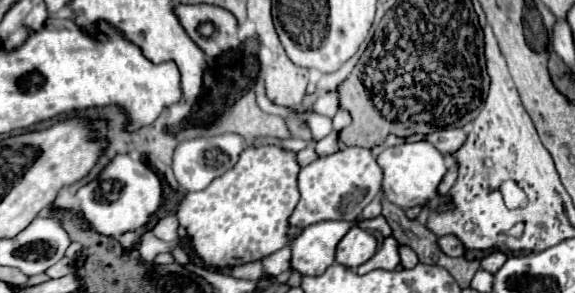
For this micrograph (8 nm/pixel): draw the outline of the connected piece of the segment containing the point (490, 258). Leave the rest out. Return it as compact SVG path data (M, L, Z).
M494 251L494 253L490 253L490 255L486 255L484 259L482 259L482 269L484 271L488 271L488 273L496 273L502 265L504 265L504 261L506 261L506 255L502 253L502 251Z

